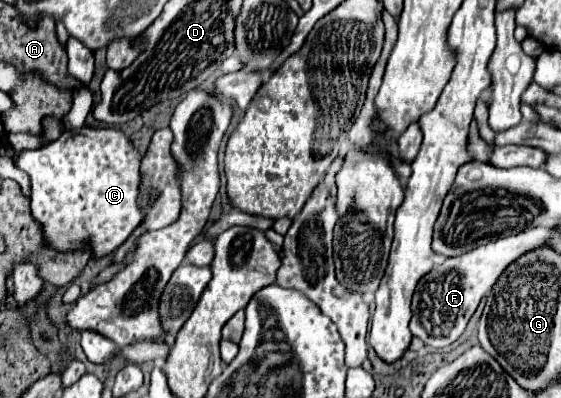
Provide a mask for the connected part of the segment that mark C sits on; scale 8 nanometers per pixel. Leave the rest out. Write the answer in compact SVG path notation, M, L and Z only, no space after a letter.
M82 127L82 129L74 129L74 131L64 131L60 135L60 139L56 139L54 143L38 149L38 151L22 151L16 159L16 165L20 169L26 169L26 173L30 175L32 179L32 213L34 213L34 219L40 223L42 231L44 231L44 239L46 243L56 249L56 251L80 251L80 249L86 249L88 245L92 247L94 251L94 259L102 259L106 255L110 255L116 247L120 247L124 243L124 239L128 239L128 235L142 223L144 219L144 213L140 211L140 203L138 203L138 197L140 197L140 181L142 181L142 169L140 169L140 163L144 159L144 153L140 153L134 143L120 131L120 129L114 129L114 127Z

